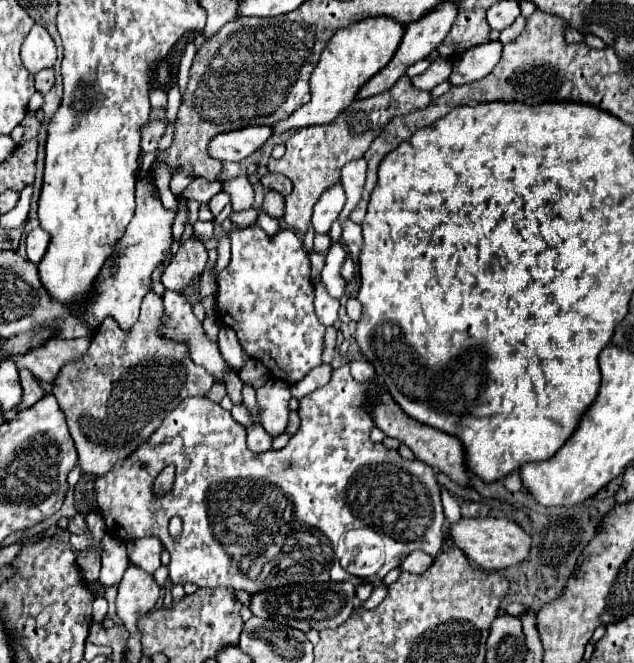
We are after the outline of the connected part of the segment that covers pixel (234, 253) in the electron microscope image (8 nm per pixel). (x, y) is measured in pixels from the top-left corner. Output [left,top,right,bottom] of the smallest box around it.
[217,226,325,386]

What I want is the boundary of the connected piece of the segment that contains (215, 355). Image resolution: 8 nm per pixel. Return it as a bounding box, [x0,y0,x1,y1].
[159,290,227,384]

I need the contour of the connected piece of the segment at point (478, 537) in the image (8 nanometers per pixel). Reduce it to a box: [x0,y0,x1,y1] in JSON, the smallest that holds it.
[449,518,529,570]

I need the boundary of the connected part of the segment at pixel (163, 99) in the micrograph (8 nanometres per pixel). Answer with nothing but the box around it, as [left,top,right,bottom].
[151,88,167,108]

